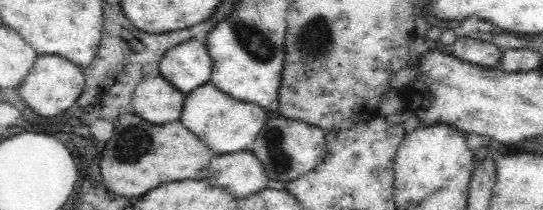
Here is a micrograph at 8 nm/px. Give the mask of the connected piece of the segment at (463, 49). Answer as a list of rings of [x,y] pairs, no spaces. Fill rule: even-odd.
[[[459,37],[451,45],[452,53],[459,60],[473,63],[482,67],[493,67],[499,64],[502,56],[502,48],[495,43]]]

